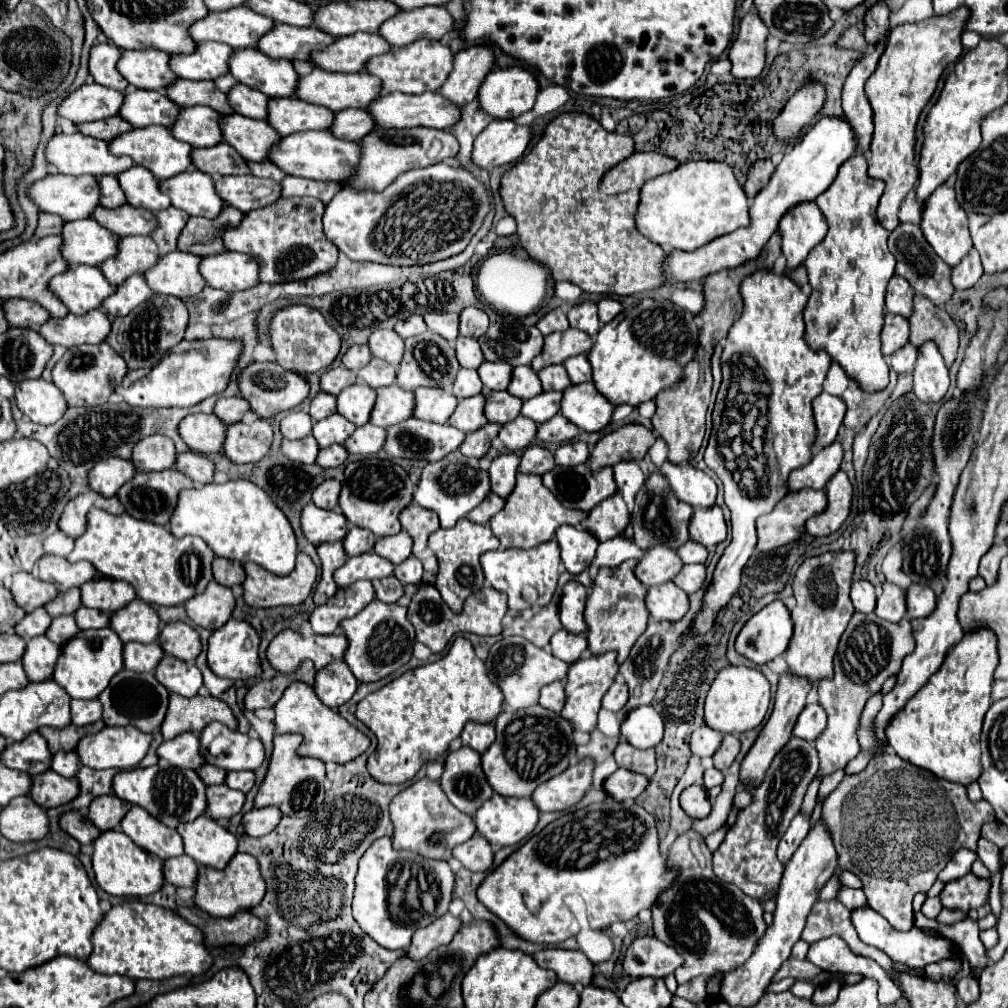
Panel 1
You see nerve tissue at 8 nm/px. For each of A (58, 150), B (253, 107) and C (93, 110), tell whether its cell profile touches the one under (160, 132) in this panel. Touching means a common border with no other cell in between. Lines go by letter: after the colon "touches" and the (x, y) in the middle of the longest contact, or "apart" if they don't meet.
A: touches (120, 156)
B: apart
C: apart

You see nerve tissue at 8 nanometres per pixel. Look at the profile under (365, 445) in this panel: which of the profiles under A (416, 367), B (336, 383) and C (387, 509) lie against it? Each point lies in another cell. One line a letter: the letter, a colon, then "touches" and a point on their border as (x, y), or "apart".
A: apart
B: apart
C: touches (367, 455)

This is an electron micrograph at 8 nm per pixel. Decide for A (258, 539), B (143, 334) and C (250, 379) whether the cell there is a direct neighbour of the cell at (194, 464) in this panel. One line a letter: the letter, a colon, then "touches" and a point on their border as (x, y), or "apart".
A: touches (205, 484)
B: apart
C: apart

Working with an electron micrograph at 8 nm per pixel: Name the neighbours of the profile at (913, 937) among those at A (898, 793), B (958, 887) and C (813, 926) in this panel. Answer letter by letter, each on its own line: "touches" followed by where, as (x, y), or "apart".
A: touches (888, 921)
B: apart
C: touches (868, 943)

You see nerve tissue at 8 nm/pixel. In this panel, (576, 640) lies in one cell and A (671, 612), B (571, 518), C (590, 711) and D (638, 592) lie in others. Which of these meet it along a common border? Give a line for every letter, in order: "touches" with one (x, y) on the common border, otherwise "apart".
A: apart
B: apart
C: touches (579, 658)
D: touches (587, 644)

